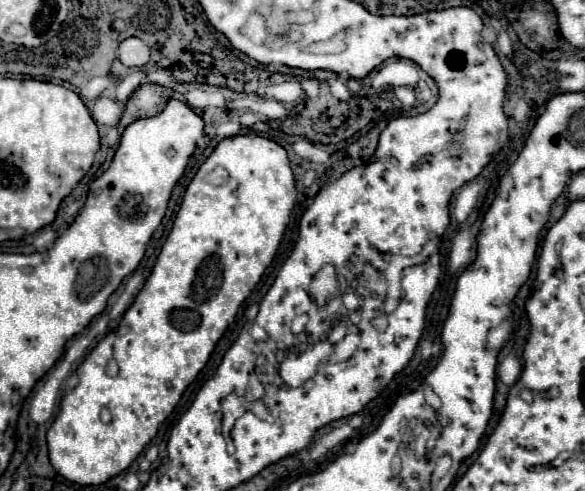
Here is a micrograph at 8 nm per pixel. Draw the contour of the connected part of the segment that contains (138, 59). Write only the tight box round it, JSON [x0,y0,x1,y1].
[117,37,149,67]

